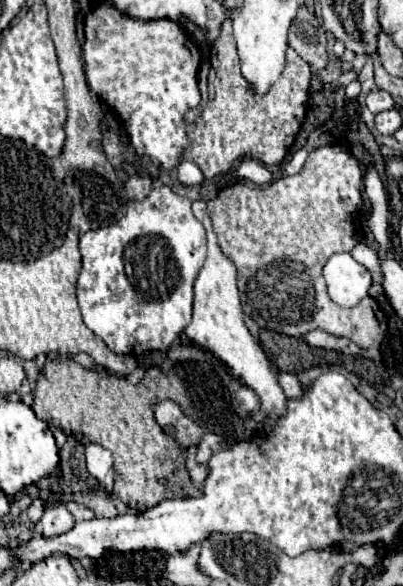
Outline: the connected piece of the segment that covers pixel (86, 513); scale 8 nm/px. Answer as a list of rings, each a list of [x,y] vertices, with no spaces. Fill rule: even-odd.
[[[67,501],[67,503],[63,503],[63,505],[67,505],[67,509],[69,509],[69,511],[71,511],[71,515],[75,517],[75,521],[97,519],[97,515],[95,515],[89,507],[85,507],[83,503],[77,503],[77,501]]]

